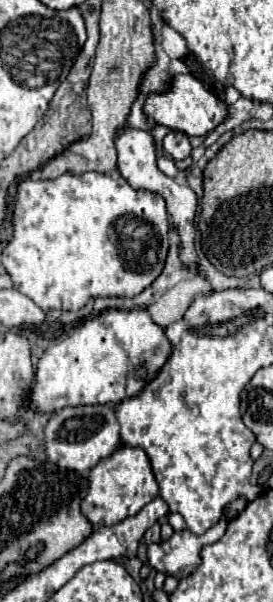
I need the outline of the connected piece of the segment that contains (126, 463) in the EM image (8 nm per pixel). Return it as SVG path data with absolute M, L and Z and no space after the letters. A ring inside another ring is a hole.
M122 445L112 457L100 461L90 471L90 487L86 499L82 501L82 513L96 527L114 525L126 517L136 515L156 495L158 495L158 483L154 479L148 455L142 451L142 447Z

